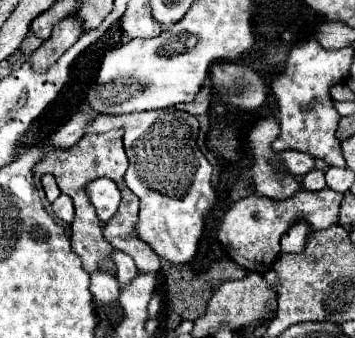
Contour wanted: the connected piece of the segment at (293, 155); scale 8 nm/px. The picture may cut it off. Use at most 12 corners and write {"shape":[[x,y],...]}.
{"shape":[[282,151],[292,175],[306,175],[314,169],[312,155]]}

